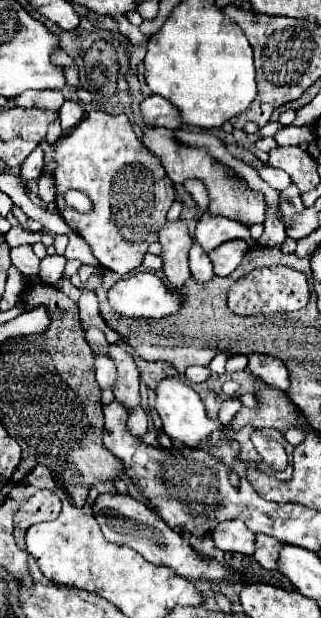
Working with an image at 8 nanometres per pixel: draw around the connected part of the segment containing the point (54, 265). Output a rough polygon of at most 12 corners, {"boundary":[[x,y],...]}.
{"boundary":[[64,255],[42,259],[40,277],[46,285],[62,279],[66,267]]}

